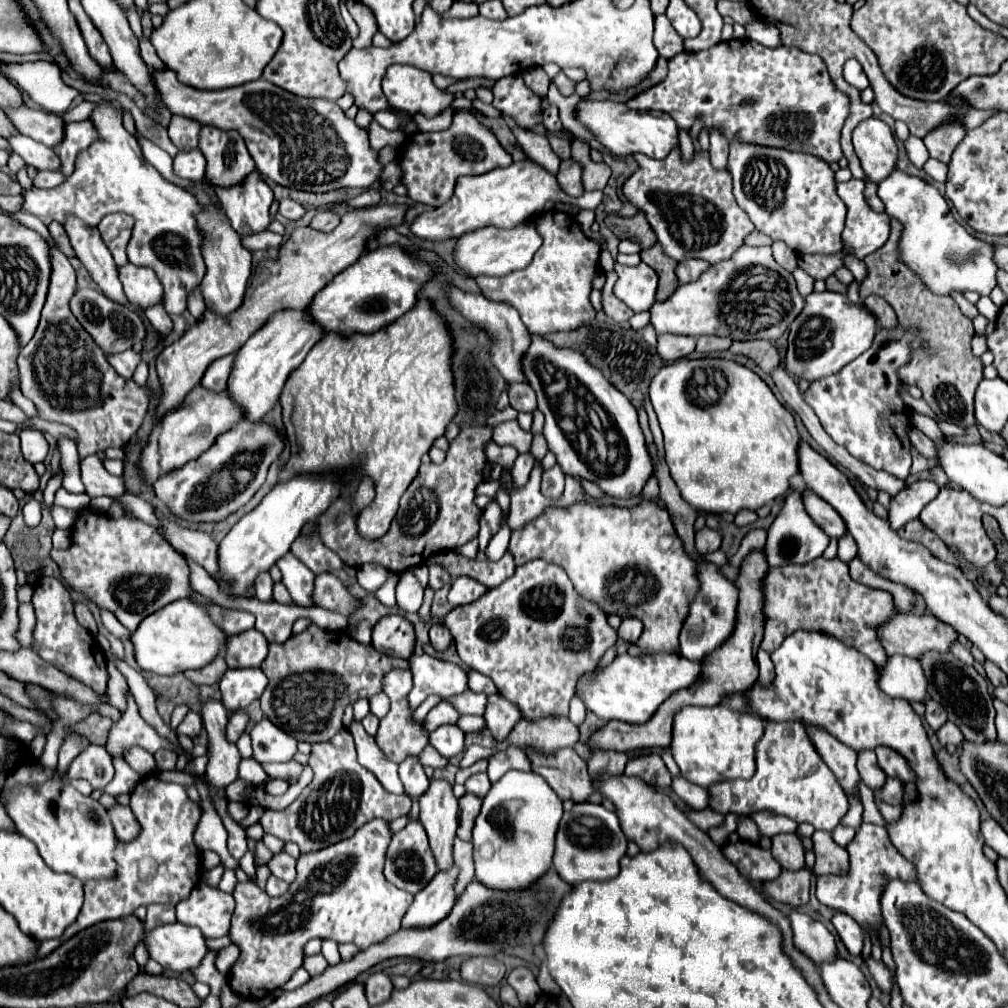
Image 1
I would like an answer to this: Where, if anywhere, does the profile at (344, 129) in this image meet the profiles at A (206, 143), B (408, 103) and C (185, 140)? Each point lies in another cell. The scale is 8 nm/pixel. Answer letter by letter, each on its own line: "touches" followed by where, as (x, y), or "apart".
A: touches (238, 134)
B: apart
C: touches (188, 117)

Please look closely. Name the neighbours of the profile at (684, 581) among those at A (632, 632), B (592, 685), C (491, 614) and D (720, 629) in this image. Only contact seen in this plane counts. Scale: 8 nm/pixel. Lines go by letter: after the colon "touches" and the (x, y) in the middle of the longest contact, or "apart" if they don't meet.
A: touches (641, 623)
B: touches (660, 652)
C: touches (569, 579)
D: touches (690, 603)

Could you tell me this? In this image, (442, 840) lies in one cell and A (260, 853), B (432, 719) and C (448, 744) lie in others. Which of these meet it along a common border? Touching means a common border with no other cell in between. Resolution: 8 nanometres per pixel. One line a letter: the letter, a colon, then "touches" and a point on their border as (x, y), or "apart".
A: apart
B: apart
C: apart

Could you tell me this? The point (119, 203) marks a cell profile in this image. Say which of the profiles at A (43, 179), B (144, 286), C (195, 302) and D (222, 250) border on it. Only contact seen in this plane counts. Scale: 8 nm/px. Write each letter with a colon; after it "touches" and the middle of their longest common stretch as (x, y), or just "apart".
A: touches (52, 187)
B: touches (155, 275)
C: touches (188, 295)
D: touches (198, 231)

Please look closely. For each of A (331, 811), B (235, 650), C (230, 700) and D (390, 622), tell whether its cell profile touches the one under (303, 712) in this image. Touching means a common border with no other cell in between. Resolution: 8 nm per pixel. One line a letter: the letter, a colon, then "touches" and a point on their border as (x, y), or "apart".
A: touches (328, 739)
B: touches (266, 655)
C: touches (267, 681)
D: touches (385, 653)

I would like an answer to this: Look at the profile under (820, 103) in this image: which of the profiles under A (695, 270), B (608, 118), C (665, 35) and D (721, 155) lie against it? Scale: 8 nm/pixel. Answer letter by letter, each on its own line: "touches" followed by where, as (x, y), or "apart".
A: apart
B: touches (652, 110)
C: touches (675, 54)
D: touches (721, 132)

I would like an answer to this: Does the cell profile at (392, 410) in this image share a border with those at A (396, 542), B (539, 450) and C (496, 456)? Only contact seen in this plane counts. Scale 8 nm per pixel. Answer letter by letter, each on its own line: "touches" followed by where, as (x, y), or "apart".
A: touches (373, 500)
B: apart
C: apart

